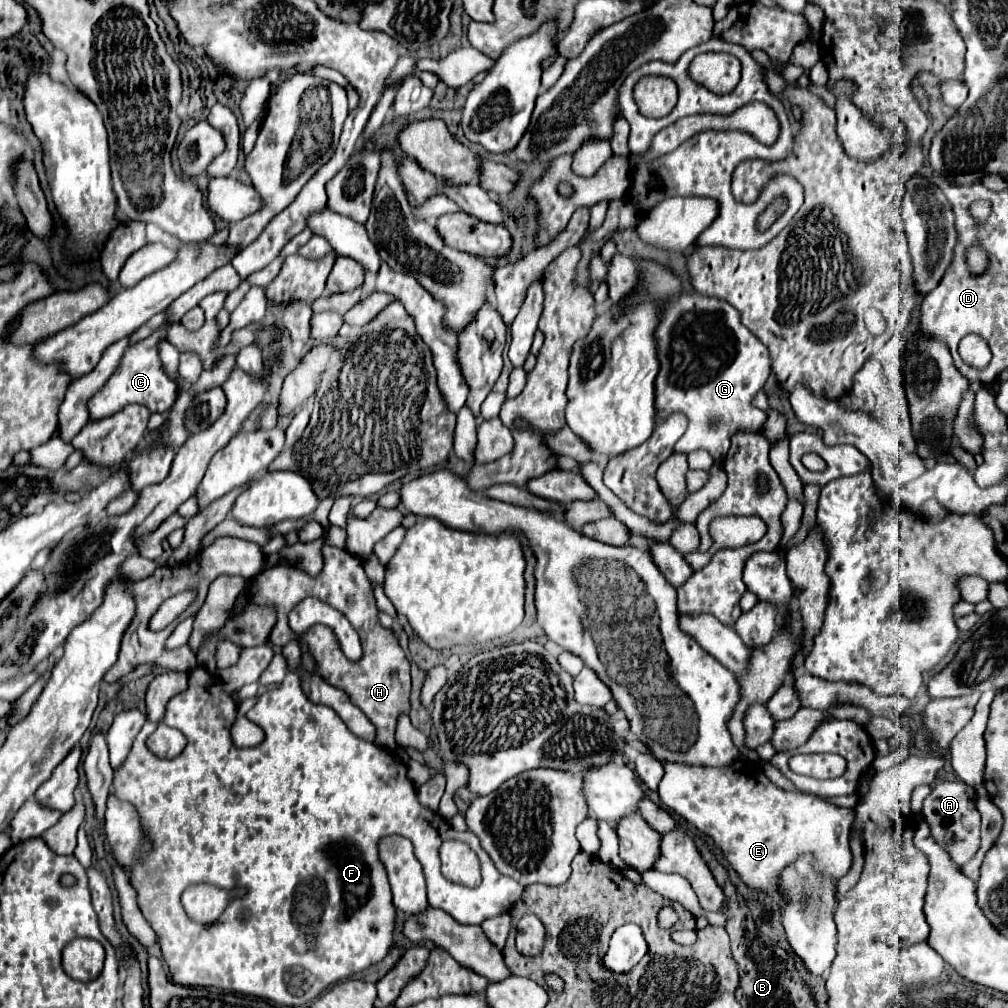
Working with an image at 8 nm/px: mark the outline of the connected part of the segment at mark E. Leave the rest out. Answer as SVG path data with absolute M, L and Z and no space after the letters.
M745 758L735 760L725 768L707 768L707 766L673 766L665 764L665 776L659 784L659 798L661 802L671 808L677 816L687 820L705 836L713 838L717 848L723 852L725 860L737 872L737 876L751 888L763 894L771 894L773 890L779 894L779 908L787 900L785 892L781 892L781 874L787 866L795 864L797 858L811 854L811 866L815 872L833 878L837 882L845 876L851 868L853 856L849 848L847 834L851 832L851 824L855 820L855 812L851 808L839 808L829 802L823 802L811 794L799 792L785 792L779 790L763 772L761 764L749 762Z

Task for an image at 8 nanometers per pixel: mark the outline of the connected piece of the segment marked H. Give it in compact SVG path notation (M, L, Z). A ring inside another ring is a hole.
M323 546L323 570L319 576L311 577L307 572L299 570L297 566L273 566L261 574L257 574L249 588L251 600L267 600L269 604L275 604L277 608L277 624L273 626L273 632L269 636L269 642L273 646L285 646L291 640L297 640L299 644L306 645L316 661L317 674L329 682L335 688L341 688L349 694L351 702L361 708L367 718L375 724L377 736L375 744L379 748L395 750L395 728L401 714L409 714L411 704L411 675L410 664L397 644L397 638L391 630L381 628L377 620L377 606L371 592L371 584L365 576L363 562L349 554L343 548ZM307 596L321 598L335 610L339 610L357 630L361 636L363 656L357 662L348 660L339 648L337 639L332 630L321 624L307 630L302 636L298 636L287 624L287 614L291 608Z

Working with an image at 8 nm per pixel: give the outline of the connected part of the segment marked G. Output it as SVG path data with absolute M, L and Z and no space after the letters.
M677 294L663 302L661 320L653 332L657 342L657 360L659 372L655 378L655 408L659 418L667 418L673 412L687 416L689 426L685 434L677 440L673 452L689 454L693 450L707 450L717 464L725 460L725 454L731 446L731 438L737 432L757 432L761 430L767 414L751 406L753 396L765 386L771 374L771 358L767 346L761 344L755 334L751 334L739 322L739 312L721 298L709 298L703 294Z

